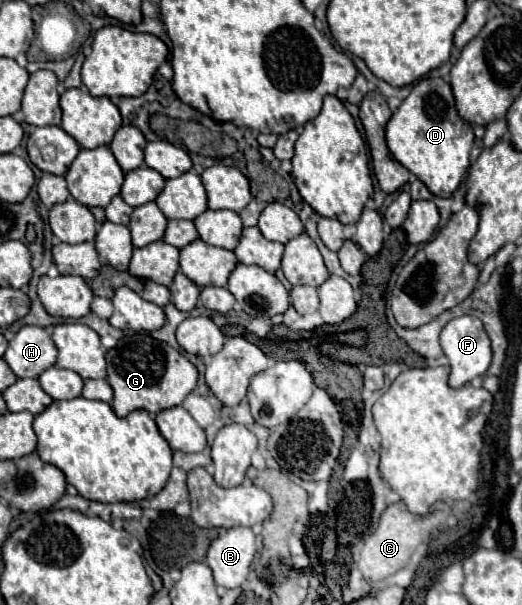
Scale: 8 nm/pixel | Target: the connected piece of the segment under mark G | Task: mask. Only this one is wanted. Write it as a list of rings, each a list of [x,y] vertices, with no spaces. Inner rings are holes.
[[[129,333],[107,351],[107,381],[113,387],[113,411],[117,417],[127,417],[135,409],[159,413],[161,409],[177,407],[197,385],[195,365],[177,349],[153,339],[149,333]]]

